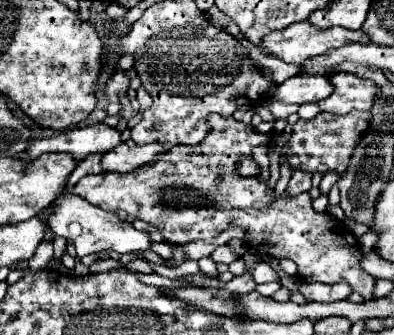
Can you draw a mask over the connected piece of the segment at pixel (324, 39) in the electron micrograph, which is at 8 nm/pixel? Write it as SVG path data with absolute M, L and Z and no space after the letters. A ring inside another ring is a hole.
M308 21L292 23L280 31L270 31L260 47L268 49L270 55L286 61L286 63L304 63L306 57L316 57L324 53L324 49L332 49L336 45L344 45L344 41L370 41L360 31L350 29L316 29Z

